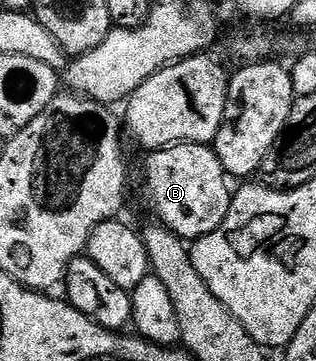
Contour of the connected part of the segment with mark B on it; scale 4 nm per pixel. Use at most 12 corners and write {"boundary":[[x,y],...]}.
{"boundary":[[214,149],[146,158],[162,226],[188,241],[219,228],[233,187]]}

